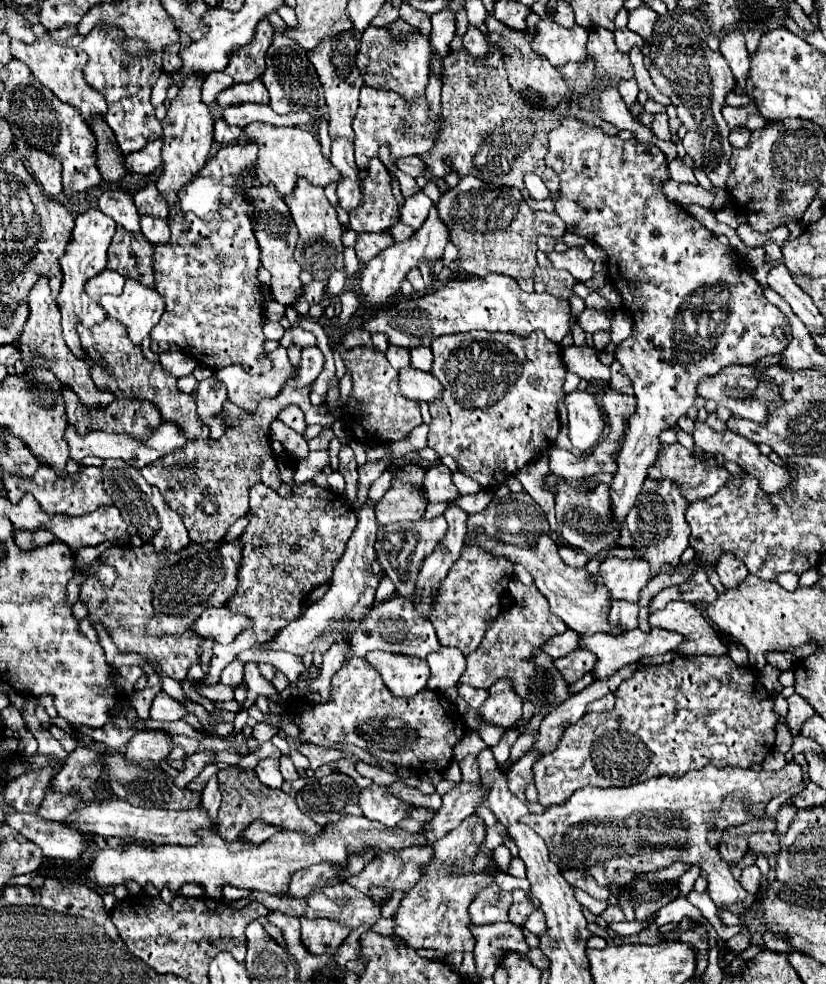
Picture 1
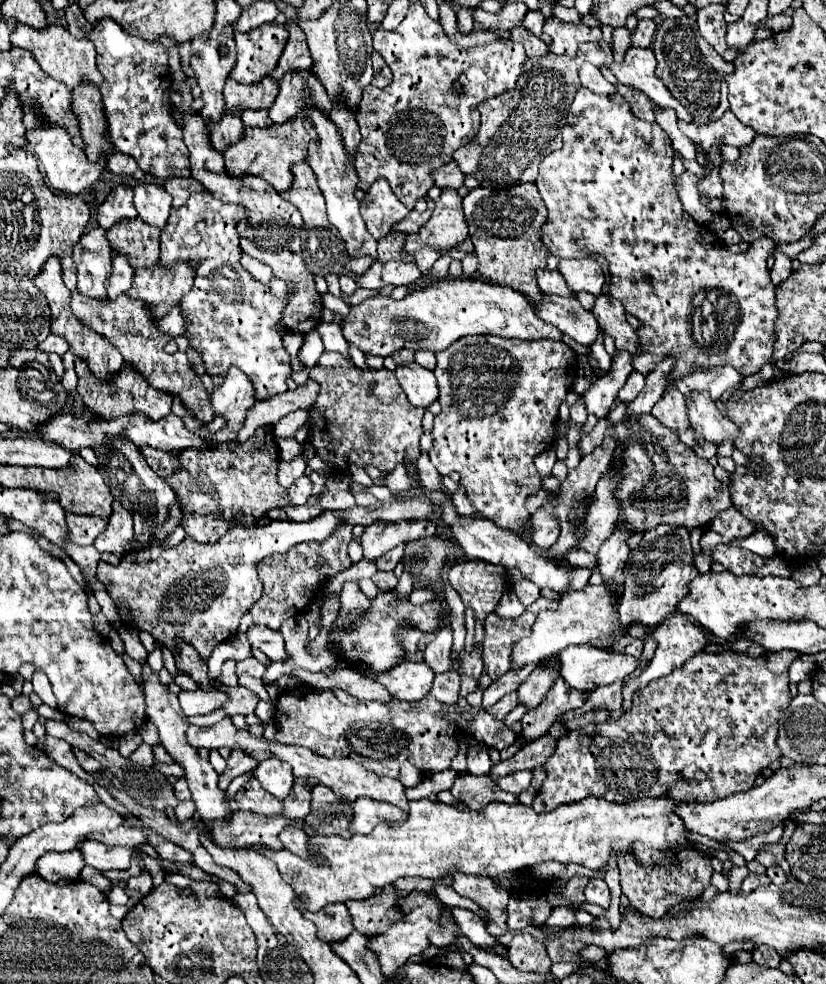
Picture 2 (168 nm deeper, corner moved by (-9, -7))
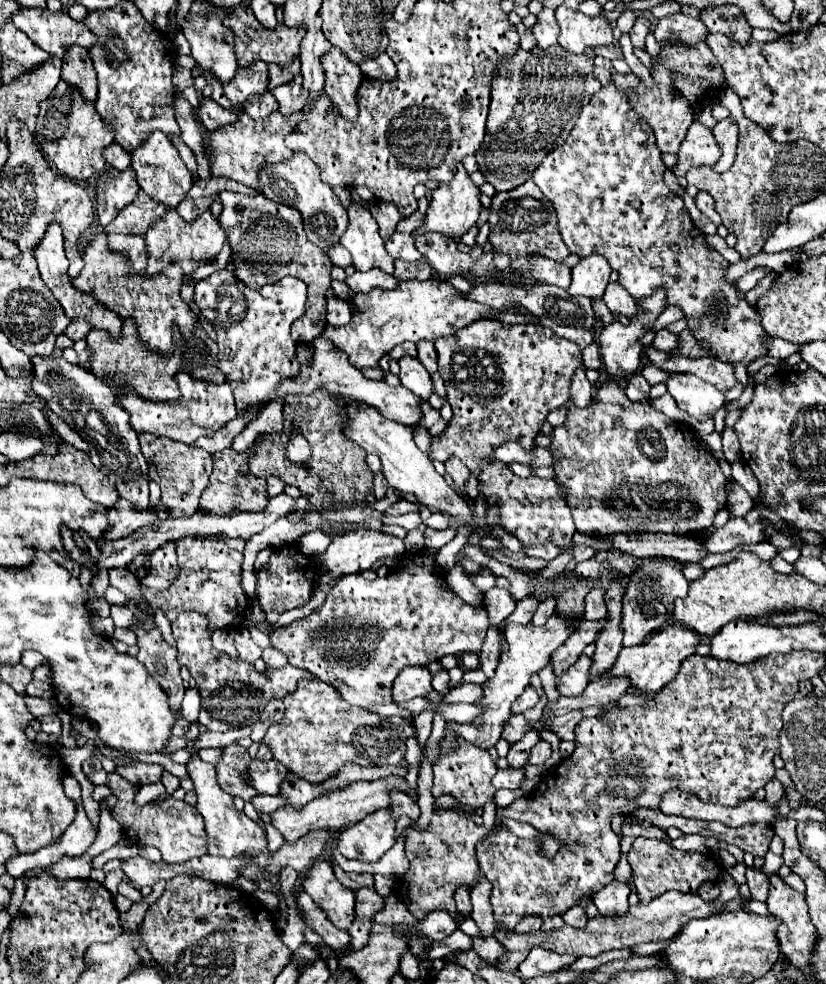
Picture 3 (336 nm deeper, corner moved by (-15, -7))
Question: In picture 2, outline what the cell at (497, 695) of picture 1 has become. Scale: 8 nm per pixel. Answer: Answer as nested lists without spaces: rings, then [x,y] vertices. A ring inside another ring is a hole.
[[[539,664],[529,676],[527,680],[519,686],[517,694],[519,694],[519,700],[521,704],[527,704],[529,708],[535,708],[543,702],[545,694],[549,692],[551,684],[555,684],[557,680],[557,670],[555,668],[549,668],[545,664]]]

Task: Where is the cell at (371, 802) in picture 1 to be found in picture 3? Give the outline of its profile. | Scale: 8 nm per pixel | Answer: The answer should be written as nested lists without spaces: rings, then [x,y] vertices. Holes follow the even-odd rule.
[[[381,808],[365,816],[359,824],[345,828],[339,834],[337,850],[345,858],[361,862],[377,862],[395,842],[395,816],[391,808]]]

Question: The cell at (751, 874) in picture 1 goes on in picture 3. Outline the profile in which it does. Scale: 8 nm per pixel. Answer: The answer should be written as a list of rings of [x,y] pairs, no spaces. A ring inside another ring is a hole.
[[[747,868],[747,884],[749,884],[749,892],[753,900],[767,902],[767,896],[769,896],[769,876],[767,874],[755,868]]]

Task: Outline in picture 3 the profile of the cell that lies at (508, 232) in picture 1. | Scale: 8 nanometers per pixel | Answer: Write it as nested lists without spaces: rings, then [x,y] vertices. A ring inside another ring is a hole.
[[[533,180],[523,182],[521,186],[509,190],[509,192],[497,192],[491,198],[489,206],[489,242],[495,250],[495,270],[501,274],[511,274],[511,260],[515,256],[545,256],[551,260],[565,260],[569,256],[567,246],[563,244],[557,224],[555,224],[555,210],[551,208],[551,202],[543,196],[543,192],[537,188]]]

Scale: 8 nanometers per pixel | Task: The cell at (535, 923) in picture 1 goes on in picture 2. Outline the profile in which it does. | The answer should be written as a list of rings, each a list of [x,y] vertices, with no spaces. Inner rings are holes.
[[[553,908],[551,916],[547,918],[547,926],[559,926],[559,928],[569,928],[575,924],[575,912],[571,908]]]

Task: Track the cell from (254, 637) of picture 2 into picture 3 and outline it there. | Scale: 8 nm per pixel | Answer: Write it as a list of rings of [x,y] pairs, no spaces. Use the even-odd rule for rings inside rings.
[[[423,552],[411,554],[409,560],[401,558],[385,578],[365,580],[361,574],[343,576],[327,594],[325,604],[305,620],[275,628],[269,634],[271,646],[281,650],[295,668],[305,668],[315,678],[335,686],[351,706],[367,708],[373,704],[389,704],[391,684],[405,666],[425,666],[447,654],[461,656],[465,652],[479,652],[483,646],[489,628],[485,608],[473,608],[457,594],[441,588],[441,578],[439,564]]]

